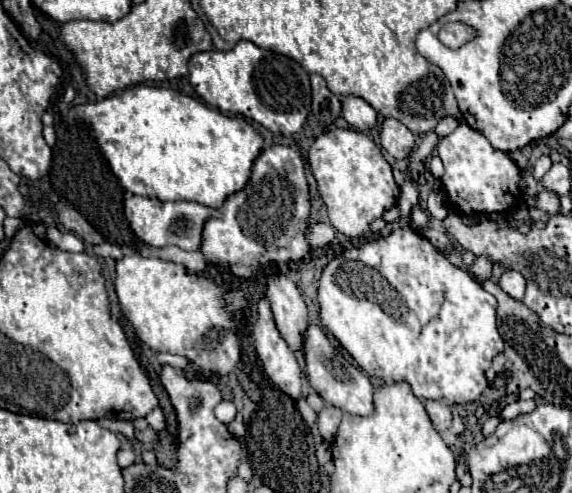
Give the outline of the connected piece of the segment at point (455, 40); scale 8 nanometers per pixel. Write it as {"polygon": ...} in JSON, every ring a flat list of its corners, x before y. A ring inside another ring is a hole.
{"polygon":[[460,21,446,23,440,29,440,41,450,49,460,49,464,43,472,41,474,37,476,37,474,29,470,25,466,25,466,23,460,23]]}

